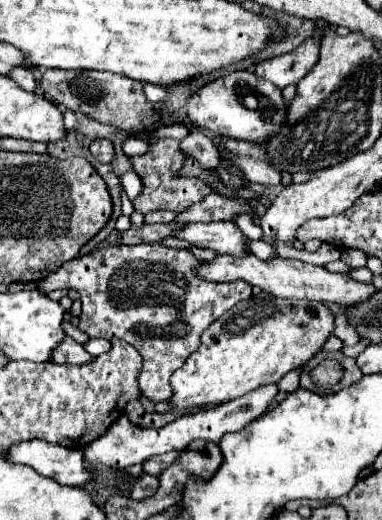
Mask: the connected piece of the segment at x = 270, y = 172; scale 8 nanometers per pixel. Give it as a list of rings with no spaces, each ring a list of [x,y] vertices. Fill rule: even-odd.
[[[221,151],[221,159],[229,159],[237,167],[241,167],[241,171],[251,183],[259,183],[263,187],[281,187],[281,173],[267,161],[255,161],[251,157],[233,157],[225,151]]]

